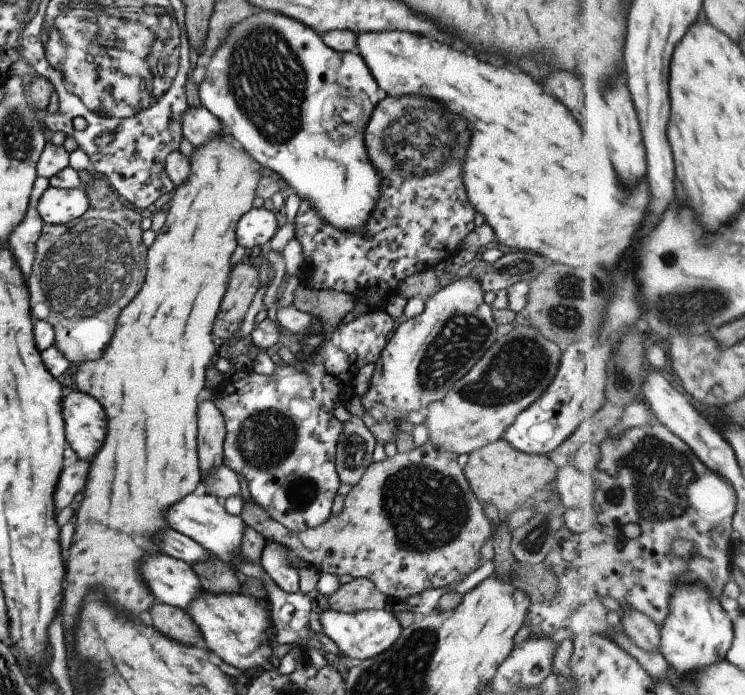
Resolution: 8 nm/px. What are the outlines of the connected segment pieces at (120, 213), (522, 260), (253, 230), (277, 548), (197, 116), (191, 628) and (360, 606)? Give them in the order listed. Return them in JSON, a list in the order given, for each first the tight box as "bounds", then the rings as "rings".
[{"bounds":[26,173,147,368],"rings":[[[91,173],[91,184],[81,184],[83,192],[87,195],[88,206],[87,210],[75,218],[75,220],[70,220],[61,225],[48,225],[44,223],[39,234],[39,238],[34,244],[34,258],[32,262],[32,267],[27,276],[26,288],[28,290],[29,298],[29,314],[31,318],[35,321],[45,321],[52,326],[54,330],[54,345],[61,354],[71,363],[72,368],[80,365],[82,362],[91,361],[99,358],[105,350],[105,346],[109,344],[111,340],[111,334],[113,334],[113,326],[115,326],[115,320],[119,316],[119,312],[123,310],[123,306],[127,306],[131,302],[131,298],[139,292],[141,284],[143,284],[144,276],[146,273],[146,250],[147,247],[143,245],[141,241],[142,230],[139,227],[139,222],[141,222],[141,216],[139,211],[133,210],[133,207],[127,208],[123,206],[121,201],[119,201],[118,194],[112,190],[108,182],[104,177],[96,176]]]},{"bounds":[468,250,546,293],"rings":[[[517,250],[500,256],[493,264],[480,260],[468,276],[479,282],[483,293],[495,293],[516,282],[528,283],[535,278],[545,268],[543,258],[546,257],[531,250]]]},{"bounds":[236,207,278,251],"rings":[[[251,207],[236,224],[236,244],[254,251],[264,251],[264,244],[278,230],[274,212],[263,207]]]},{"bounds":[259,540,298,593],"rings":[[[263,540],[263,548],[259,557],[261,568],[269,575],[269,578],[286,593],[297,592],[298,575],[295,568],[289,566],[287,556],[290,551],[283,543],[273,540]]]},{"bounds":[181,106,222,148],"rings":[[[187,106],[181,114],[182,138],[185,138],[192,148],[207,144],[211,138],[221,138],[222,124],[203,106]]]},{"bounds":[149,604,201,646],"rings":[[[155,604],[149,612],[151,626],[155,622],[155,630],[159,630],[163,636],[185,644],[193,646],[201,640],[199,628],[193,624],[193,620],[188,617],[186,611],[169,604]]]},{"bounds":[323,578,385,614],"rings":[[[355,578],[341,584],[329,596],[326,596],[323,607],[341,614],[353,614],[367,609],[385,608],[385,597],[375,588],[371,580]]]}]

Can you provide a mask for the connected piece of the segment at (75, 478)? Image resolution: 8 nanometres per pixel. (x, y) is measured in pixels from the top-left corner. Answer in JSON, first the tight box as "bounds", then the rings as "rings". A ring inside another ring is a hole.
{"bounds":[55,460,89,510],"rings":[[[77,460],[77,462],[69,464],[61,472],[57,488],[55,488],[55,508],[57,510],[61,510],[63,506],[67,506],[73,500],[73,496],[83,488],[85,476],[87,476],[87,468],[89,468],[87,462]]]}

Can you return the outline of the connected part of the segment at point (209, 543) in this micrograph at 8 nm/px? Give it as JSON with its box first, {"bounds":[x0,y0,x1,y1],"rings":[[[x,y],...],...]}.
{"bounds":[165,490,245,565],"rings":[[[197,490],[197,494],[191,493],[187,498],[173,504],[167,510],[165,520],[171,528],[175,528],[183,536],[187,536],[193,542],[201,545],[208,552],[211,552],[215,558],[219,558],[223,564],[230,565],[233,554],[240,547],[245,526],[240,515],[227,514],[222,507],[222,503],[217,502],[217,500],[218,498],[214,495],[206,495],[203,491]]]}

